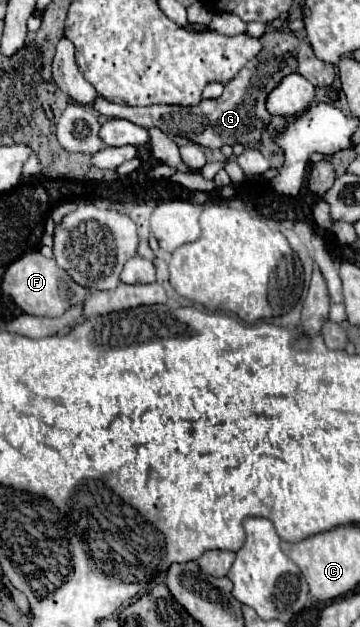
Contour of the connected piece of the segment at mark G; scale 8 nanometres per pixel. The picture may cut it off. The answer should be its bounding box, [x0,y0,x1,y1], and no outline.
[94,31,336,149]

